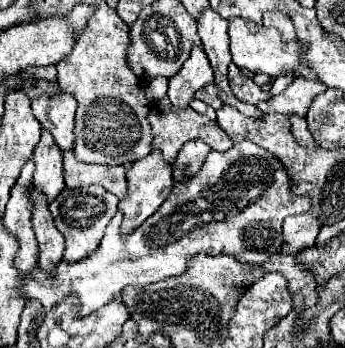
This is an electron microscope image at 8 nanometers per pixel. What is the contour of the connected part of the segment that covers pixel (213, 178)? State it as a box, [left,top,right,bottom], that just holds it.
[17,141,311,325]

